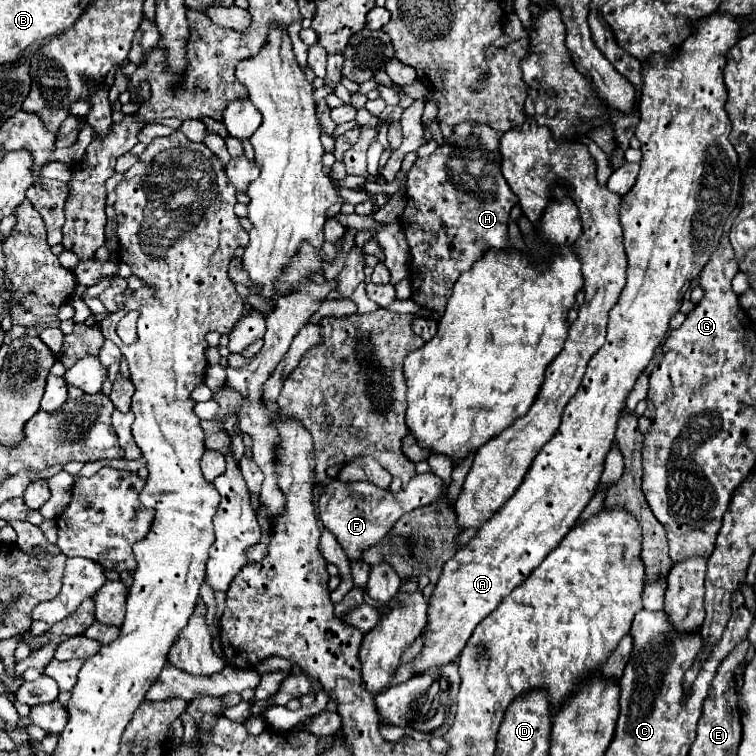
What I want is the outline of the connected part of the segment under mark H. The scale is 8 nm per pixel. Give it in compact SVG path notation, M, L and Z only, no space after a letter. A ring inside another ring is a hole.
M462 123L454 129L456 145L444 145L432 155L416 159L408 173L406 189L406 209L402 213L402 229L406 231L406 241L410 245L410 281L412 281L412 299L426 309L434 309L434 319L440 319L446 307L446 301L452 293L452 285L458 275L472 267L476 259L490 247L508 249L508 217L510 209L516 205L518 197L510 191L506 179L500 173L500 151L498 139L500 133L492 131L486 125Z

